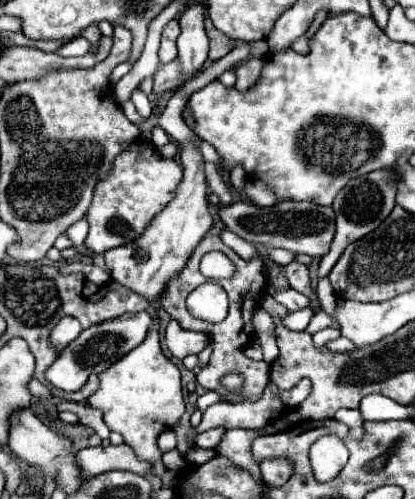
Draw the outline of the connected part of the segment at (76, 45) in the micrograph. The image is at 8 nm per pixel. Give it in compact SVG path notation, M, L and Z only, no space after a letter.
M79 37L79 39L73 39L73 41L65 43L61 49L57 49L57 53L63 55L63 57L79 57L79 55L87 55L89 47L91 47L89 41Z

